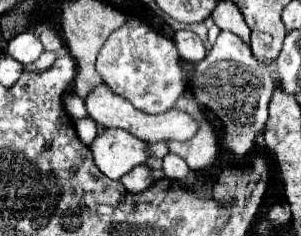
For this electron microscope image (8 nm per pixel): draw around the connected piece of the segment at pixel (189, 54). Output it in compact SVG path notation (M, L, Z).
M178 31L174 35L174 43L176 43L176 49L180 53L180 57L188 63L200 63L204 57L206 57L206 49L204 49L204 43L200 41L200 37L192 31Z

